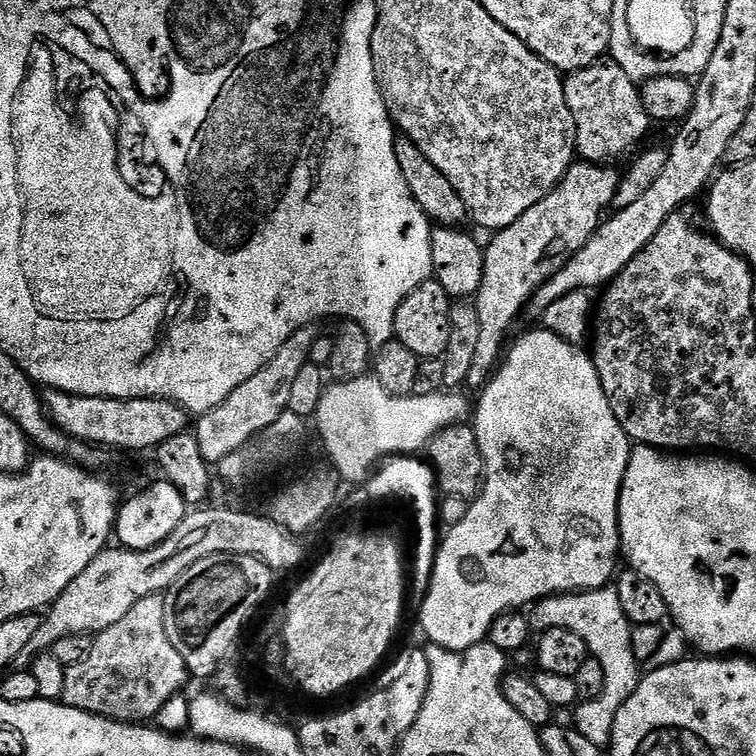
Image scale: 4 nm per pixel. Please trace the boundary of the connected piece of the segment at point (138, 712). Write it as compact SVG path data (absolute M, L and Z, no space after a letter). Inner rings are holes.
M157 594L142 598L126 618L99 633L82 662L67 665L63 703L110 720L148 722L170 698L185 691L187 680L186 662L166 634L164 597Z

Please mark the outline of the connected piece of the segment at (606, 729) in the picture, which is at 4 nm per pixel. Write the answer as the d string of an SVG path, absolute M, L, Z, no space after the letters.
M605 586L589 592L565 592L562 596L548 596L531 605L527 613L528 627L532 630L546 628L569 628L586 642L588 655L600 663L600 673L604 675L602 694L592 700L585 700L575 709L575 729L600 747L611 743L614 718L630 694L640 684L642 671L636 665L636 657L646 662L661 646L665 627L661 624L629 624L622 602L618 602L615 587Z

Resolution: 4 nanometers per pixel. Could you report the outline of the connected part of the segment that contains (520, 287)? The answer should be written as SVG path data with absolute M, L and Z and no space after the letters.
M573 162L566 174L542 198L542 202L534 202L522 218L518 218L510 226L499 229L496 236L484 248L484 269L482 270L482 286L474 297L474 303L478 310L479 337L478 347L474 353L474 366L470 366L467 387L483 389L493 375L494 369L501 363L502 353L505 351L504 339L512 328L512 323L520 316L523 308L529 307L534 293L549 280L559 268L566 263L571 256L578 254L582 246L586 246L588 239L600 229L606 213L613 207L616 191L620 185L620 176L617 173L607 172L607 167L587 162Z

